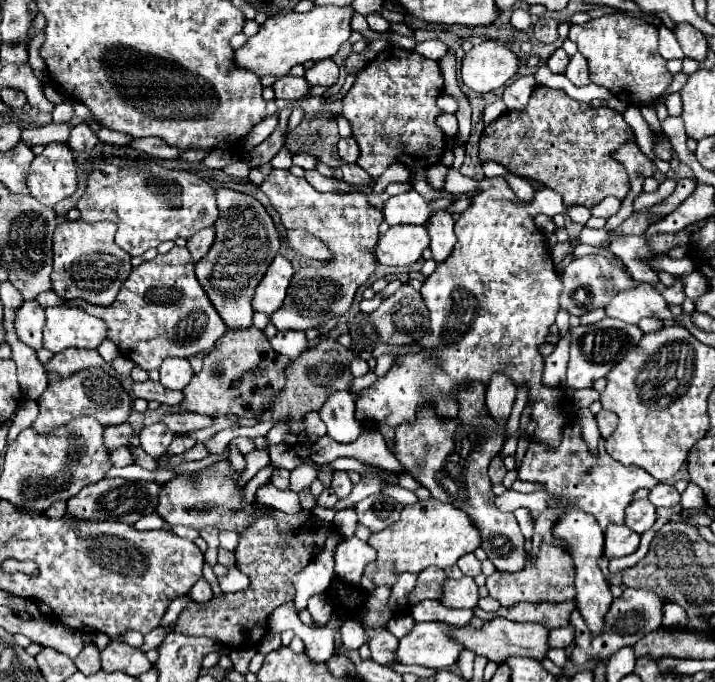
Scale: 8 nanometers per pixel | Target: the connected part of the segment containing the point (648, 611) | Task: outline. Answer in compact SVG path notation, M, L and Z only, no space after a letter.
M625 588L623 596L613 600L611 610L607 612L605 618L605 632L601 636L593 636L585 624L585 620L579 616L579 610L571 614L571 624L575 626L575 650L571 654L573 664L585 664L589 660L607 660L611 654L615 654L623 646L633 646L637 640L641 640L645 634L649 634L653 628L661 626L663 618L663 600L649 590L635 590L635 588Z

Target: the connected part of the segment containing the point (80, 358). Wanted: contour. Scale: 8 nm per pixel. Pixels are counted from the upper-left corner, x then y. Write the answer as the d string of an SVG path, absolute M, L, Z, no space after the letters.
M69 348L59 354L53 354L53 358L45 364L47 370L57 372L59 376L71 376L91 366L103 366L101 354L97 350L77 350L77 348Z

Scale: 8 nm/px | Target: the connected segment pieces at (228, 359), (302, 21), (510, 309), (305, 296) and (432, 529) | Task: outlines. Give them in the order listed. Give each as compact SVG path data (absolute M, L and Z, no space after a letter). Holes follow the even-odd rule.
M255 326L245 328L243 332L225 332L215 348L203 356L203 370L195 374L191 384L183 390L185 404L181 404L181 408L211 418L221 414L257 418L273 406L275 396L283 390L289 364L291 360L277 354L267 336Z
M313 6L311 12L299 14L289 12L285 16L267 18L265 24L259 28L257 36L249 38L245 46L235 50L235 64L255 72L257 76L285 76L295 64L305 64L307 60L319 62L337 54L339 46L349 40L353 28L351 18L355 10L353 6Z
M485 178L481 182L483 192L471 198L471 204L465 212L461 212L455 222L457 244L453 248L453 256L445 260L445 264L437 264L437 270L427 278L421 288L421 296L431 312L429 332L421 338L421 346L427 350L423 354L405 354L397 356L393 368L379 378L371 388L363 390L359 400L355 402L357 420L373 420L387 422L389 426L397 426L401 422L415 420L417 408L425 402L433 402L439 406L441 416L457 416L459 406L455 402L457 386L461 380L481 380L489 382L493 372L505 372L515 380L515 384L529 386L529 402L533 402L531 418L537 422L535 436L543 444L557 444L561 440L561 430L567 424L567 404L561 398L559 388L547 388L541 382L543 376L543 356L539 354L539 346L545 342L549 334L549 326L555 324L557 296L561 294L561 280L551 262L551 254L545 246L545 236L533 224L535 216L541 212L565 212L563 196L559 194L559 204L543 204L539 200L525 202L515 196L505 178Z
M271 170L267 180L261 184L261 190L269 196L285 228L303 228L317 236L333 252L333 258L325 266L305 266L295 272L283 306L271 314L275 328L309 330L323 326L331 316L345 314L357 288L369 280L377 268L371 250L379 240L383 214L367 202L365 194L321 194L305 178L293 176L289 170Z
M435 498L419 500L411 506L405 506L401 518L389 528L371 536L369 544L377 550L379 558L365 568L365 574L375 580L375 584L395 584L401 572L419 574L427 566L447 568L453 566L461 556L475 552L481 546L481 532L475 522L463 510L439 502ZM393 566L397 572L393 572Z

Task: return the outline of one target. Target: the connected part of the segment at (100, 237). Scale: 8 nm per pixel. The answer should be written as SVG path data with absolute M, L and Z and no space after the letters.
M63 220L55 234L53 234L53 276L51 276L51 282L53 282L53 290L59 294L59 296L65 296L69 300L75 300L75 298L83 298L91 304L99 304L99 306L109 306L123 280L131 274L131 256L127 252L123 252L117 244L115 244L115 232L117 232L117 226L113 222L95 222L95 224L89 224L85 220Z

